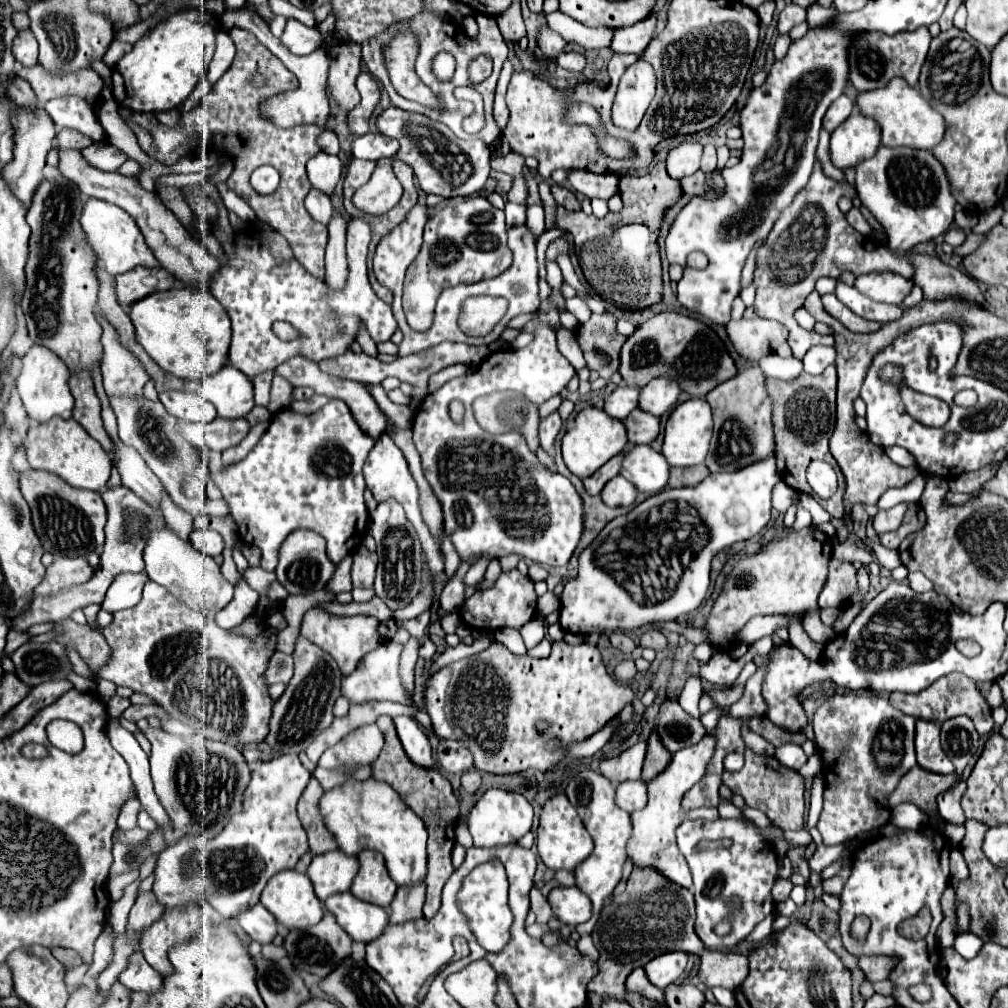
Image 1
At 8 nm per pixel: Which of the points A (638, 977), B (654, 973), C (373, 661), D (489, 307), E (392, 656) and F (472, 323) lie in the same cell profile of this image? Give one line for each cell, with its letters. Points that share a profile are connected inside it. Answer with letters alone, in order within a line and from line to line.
A
B
C E
D F

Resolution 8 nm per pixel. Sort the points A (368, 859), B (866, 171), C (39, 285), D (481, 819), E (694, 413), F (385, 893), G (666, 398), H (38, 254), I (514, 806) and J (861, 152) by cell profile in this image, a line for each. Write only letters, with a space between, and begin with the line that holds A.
A F
B
C H
D I
E
G
J

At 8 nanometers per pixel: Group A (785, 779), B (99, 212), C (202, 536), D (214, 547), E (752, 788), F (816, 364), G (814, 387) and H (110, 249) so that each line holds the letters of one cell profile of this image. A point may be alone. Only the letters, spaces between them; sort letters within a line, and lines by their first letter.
A E
B H
C D
F
G

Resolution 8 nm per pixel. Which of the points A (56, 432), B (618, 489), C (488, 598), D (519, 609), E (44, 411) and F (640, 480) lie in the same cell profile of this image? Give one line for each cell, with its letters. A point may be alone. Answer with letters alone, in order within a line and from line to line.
A
B
C D
E
F

